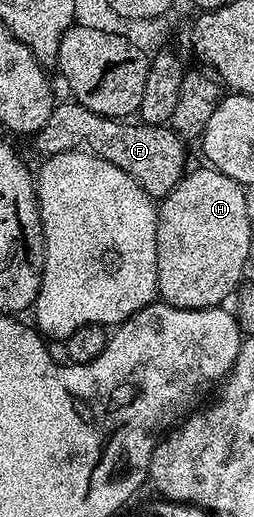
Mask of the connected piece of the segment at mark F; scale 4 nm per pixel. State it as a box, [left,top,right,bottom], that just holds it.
[34,104,187,199]

